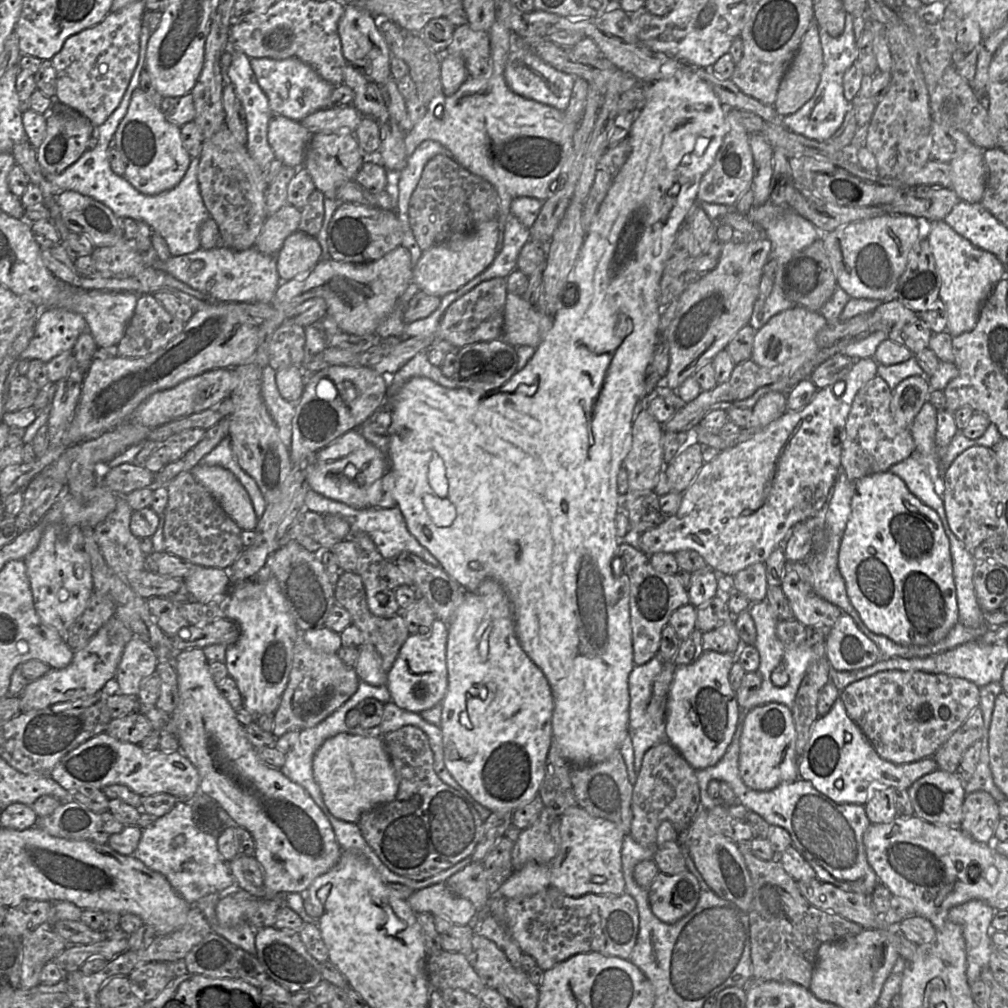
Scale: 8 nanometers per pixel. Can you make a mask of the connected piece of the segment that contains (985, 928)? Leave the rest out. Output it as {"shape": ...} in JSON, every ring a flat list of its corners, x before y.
{"shape":[[971,900,954,906,943,917,962,927,969,986,980,979,982,970,989,965,992,951,991,922,995,911,983,901]]}

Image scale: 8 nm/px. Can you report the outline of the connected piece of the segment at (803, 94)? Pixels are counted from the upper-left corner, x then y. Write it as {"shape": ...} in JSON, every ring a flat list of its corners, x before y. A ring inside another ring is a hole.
{"shape":[[812,21,787,69,773,105,784,117,795,113,814,95,824,67,819,25]]}

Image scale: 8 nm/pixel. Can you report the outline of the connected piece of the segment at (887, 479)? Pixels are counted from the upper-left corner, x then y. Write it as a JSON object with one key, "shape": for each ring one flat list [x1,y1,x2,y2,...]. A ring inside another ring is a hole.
{"shape":[[889,470,855,482,851,513,839,547,838,568,852,606,874,634,903,646,925,646,945,638,959,622,950,543,941,519]]}

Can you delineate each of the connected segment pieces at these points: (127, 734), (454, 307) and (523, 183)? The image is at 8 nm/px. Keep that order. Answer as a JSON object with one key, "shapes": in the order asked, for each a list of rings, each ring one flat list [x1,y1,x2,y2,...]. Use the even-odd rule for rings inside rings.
{"shapes":[[[140,712,111,719,104,732,123,742,139,744,150,732,148,718]],[[496,277,475,286,451,303,443,313,436,338,457,348,497,339,502,335,507,290,507,278]],[[497,11,495,22,488,34,490,40,488,72,480,78,469,77,453,95,442,94,433,98,427,105,425,116,412,125,406,133,405,147,409,158,423,141,437,141,451,152,453,159,463,168,491,183,499,197,499,230,504,232,514,198,526,196,545,201,554,194,562,169,573,151,573,136,579,123,568,121,564,111,524,98,508,87,504,69,514,48,514,34,500,19],[439,105,443,108,441,117,435,115,435,109]]]}

